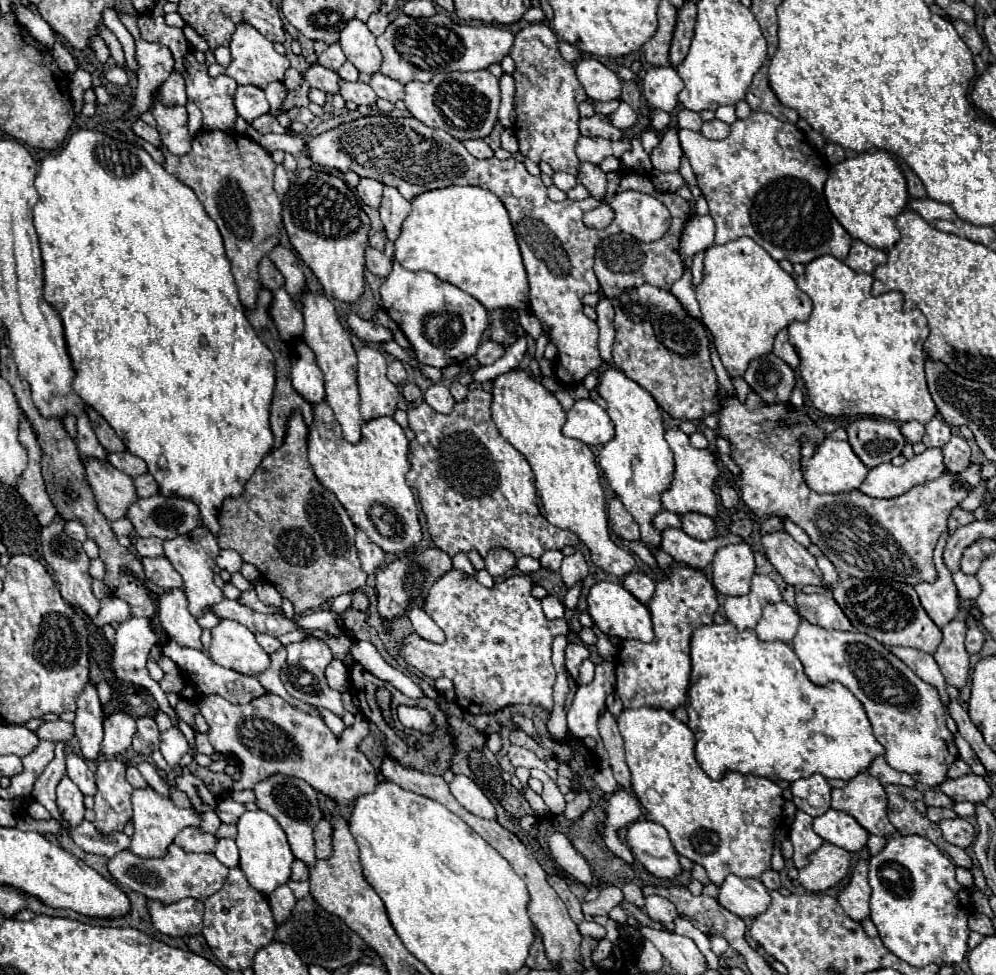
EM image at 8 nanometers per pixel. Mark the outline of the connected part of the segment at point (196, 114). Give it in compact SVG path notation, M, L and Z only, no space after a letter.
M193 102L185 104L185 108L187 108L187 114L189 114L189 122L187 122L189 134L195 138L201 132L201 112L199 112L199 108Z

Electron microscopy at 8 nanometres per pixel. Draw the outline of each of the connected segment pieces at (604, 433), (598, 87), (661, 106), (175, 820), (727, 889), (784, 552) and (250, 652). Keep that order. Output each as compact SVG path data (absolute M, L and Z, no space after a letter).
M577 400L567 412L563 434L577 438L589 446L607 444L615 436L615 428L607 412L593 400Z
M583 58L575 66L577 78L591 100L617 100L621 94L619 76L597 58Z
M671 66L651 68L643 78L643 96L653 110L671 112L679 102L683 80Z
M143 788L133 792L133 826L135 834L131 838L131 852L139 858L161 858L165 856L169 844L173 838L187 826L199 826L199 814L195 810L177 808L171 804L171 800L157 798L159 794L153 788Z
M727 876L725 882L719 888L717 896L719 904L733 912L739 918L757 918L763 914L769 904L769 892L757 878L739 878L739 876Z
M785 530L769 532L761 536L767 560L785 578L787 584L821 584L821 570L815 556L811 556L801 544L797 544Z
M221 620L211 632L213 632L213 640L211 640L207 654L219 666L231 668L245 676L257 676L269 668L269 654L257 644L255 634L249 628L245 628L243 624L239 624L235 620Z

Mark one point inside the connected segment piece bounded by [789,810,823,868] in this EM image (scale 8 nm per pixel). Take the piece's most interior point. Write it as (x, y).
(805, 841)

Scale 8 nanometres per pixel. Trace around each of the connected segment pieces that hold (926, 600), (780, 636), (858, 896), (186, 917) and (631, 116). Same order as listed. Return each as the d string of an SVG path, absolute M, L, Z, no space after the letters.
M947 532L941 536L937 548L935 548L935 566L937 570L941 570L941 574L937 576L937 580L933 584L921 582L915 586L915 592L919 594L921 606L925 608L925 612L929 614L929 618L943 628L947 622L951 622L957 612L959 612L959 596L957 596L957 588L953 584L951 572L947 572L947 566L943 564L943 550L945 550L945 540L947 540Z
M787 602L767 604L763 608L763 616L759 624L755 626L755 632L761 640L779 640L791 644L793 636L797 634L799 622L801 616Z
M859 860L855 866L849 884L841 890L839 894L839 904L843 906L845 914L851 920L865 920L869 918L869 896L871 896L871 886L867 882L867 862Z
M183 898L181 902L161 904L149 900L149 916L155 930L167 936L199 936L203 930L203 902Z
M621 102L619 108L613 114L609 114L609 120L613 120L613 126L617 126L621 130L627 130L635 124L637 114L631 110L631 106L627 102Z

